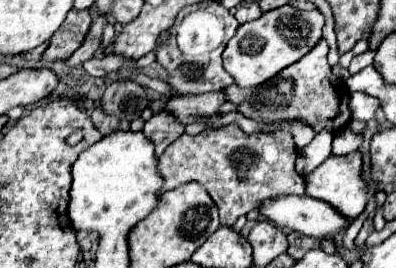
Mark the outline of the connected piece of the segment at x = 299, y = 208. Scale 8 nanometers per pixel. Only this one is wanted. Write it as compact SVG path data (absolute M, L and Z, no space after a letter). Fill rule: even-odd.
M283 195L283 197L269 197L257 207L257 211L273 221L281 229L293 229L309 237L325 237L339 233L349 221L341 219L329 203L321 203L309 195Z

